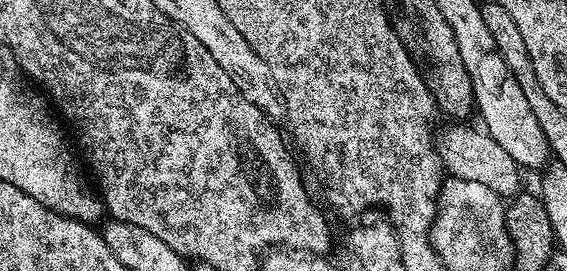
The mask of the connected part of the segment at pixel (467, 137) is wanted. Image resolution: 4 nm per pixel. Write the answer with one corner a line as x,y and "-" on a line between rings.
448,123
444,130
439,130
436,141
436,152
440,154
440,162
452,177
466,179
470,183
482,183
490,187
501,199
511,198
521,192
520,174
522,169
510,157
509,152
496,143
483,128
471,129
468,123

